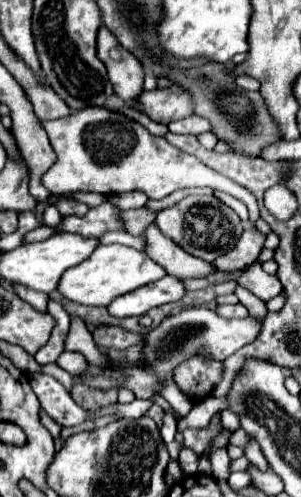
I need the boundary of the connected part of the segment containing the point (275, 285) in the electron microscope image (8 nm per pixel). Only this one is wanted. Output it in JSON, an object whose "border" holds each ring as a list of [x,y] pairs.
{"border":[[[255,262],[249,272],[245,272],[241,278],[239,278],[239,284],[247,290],[251,290],[257,298],[261,298],[263,302],[275,298],[277,294],[281,294],[281,282],[277,282],[277,276],[271,276],[271,274],[265,274],[261,270],[261,264]]]}

